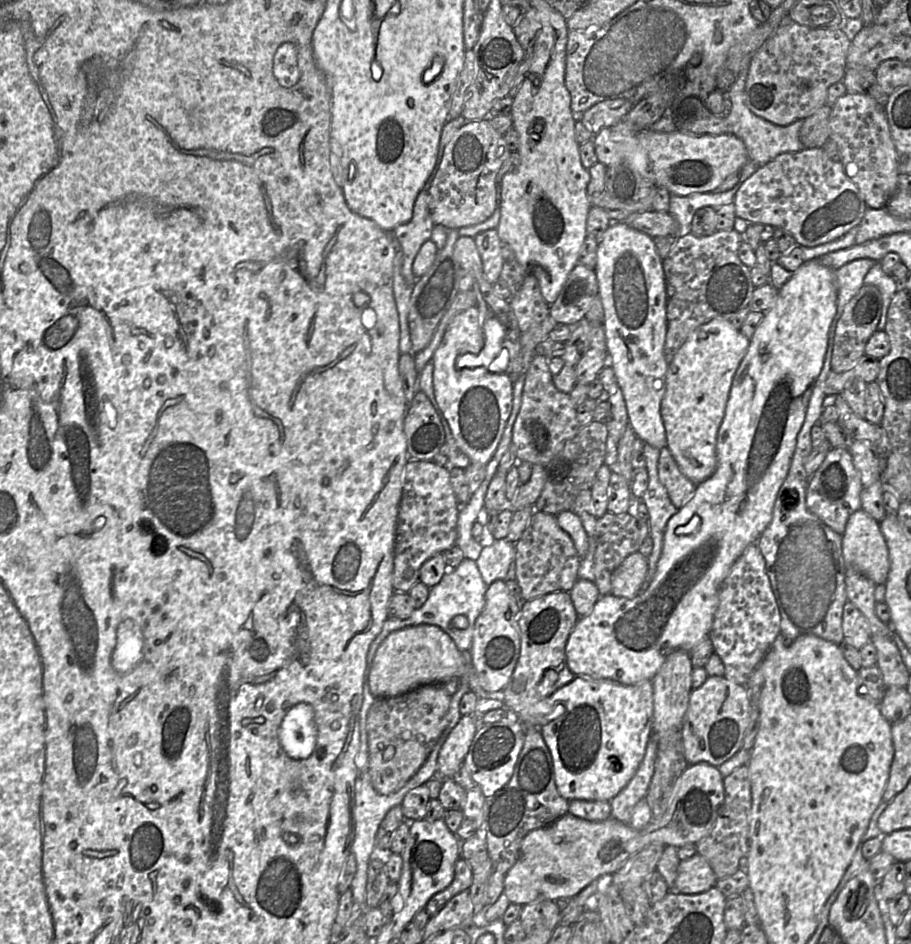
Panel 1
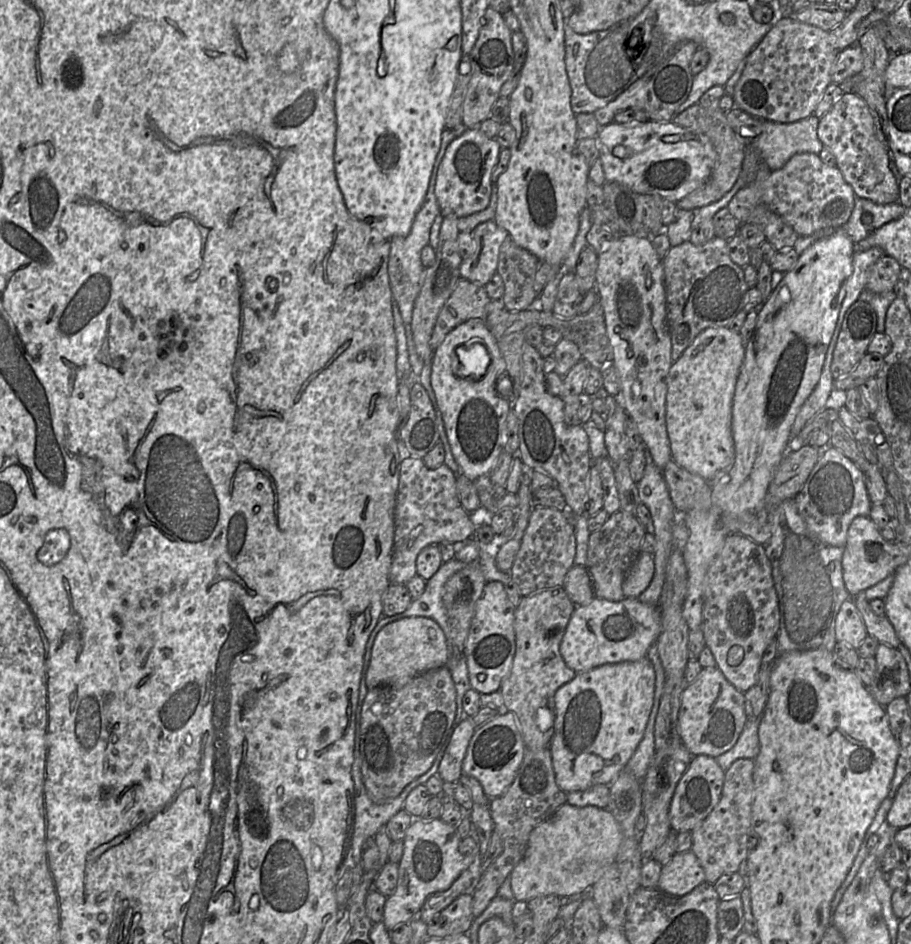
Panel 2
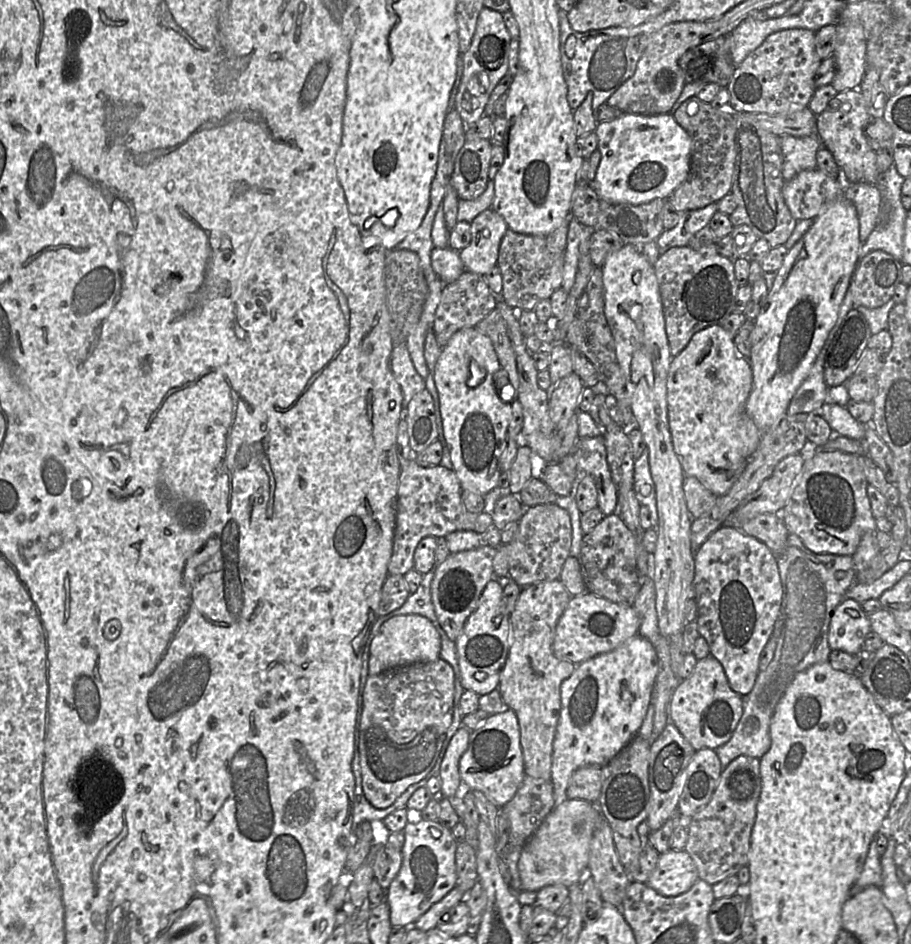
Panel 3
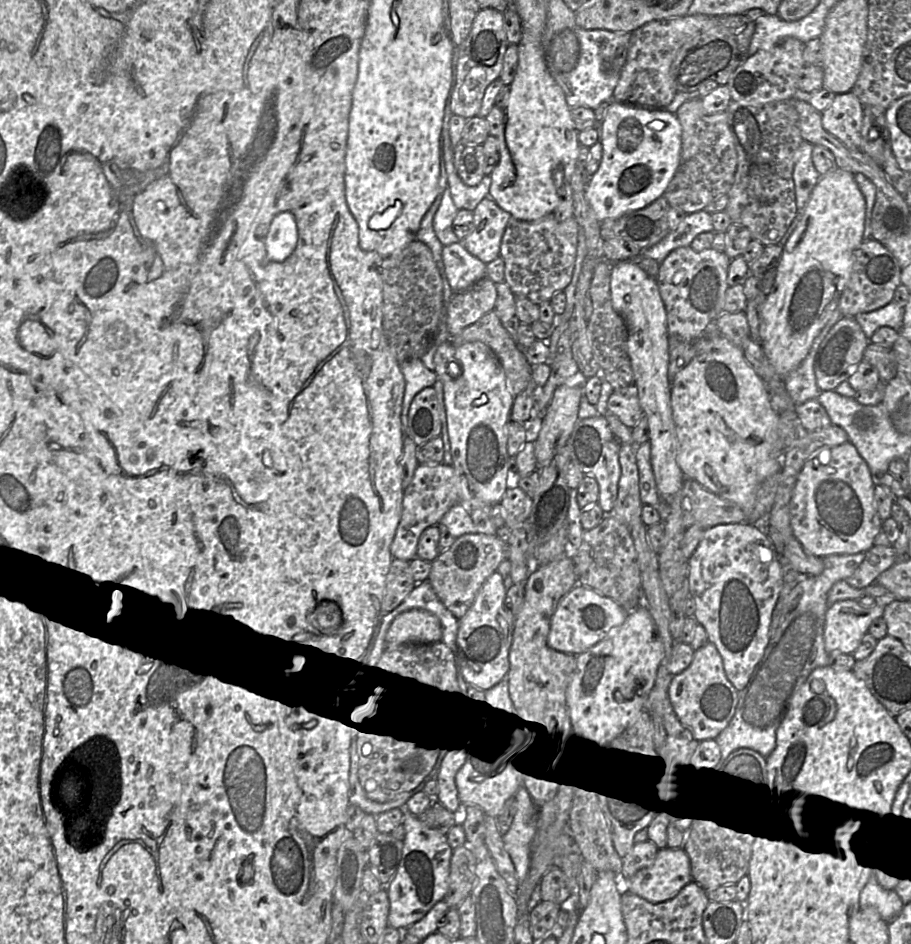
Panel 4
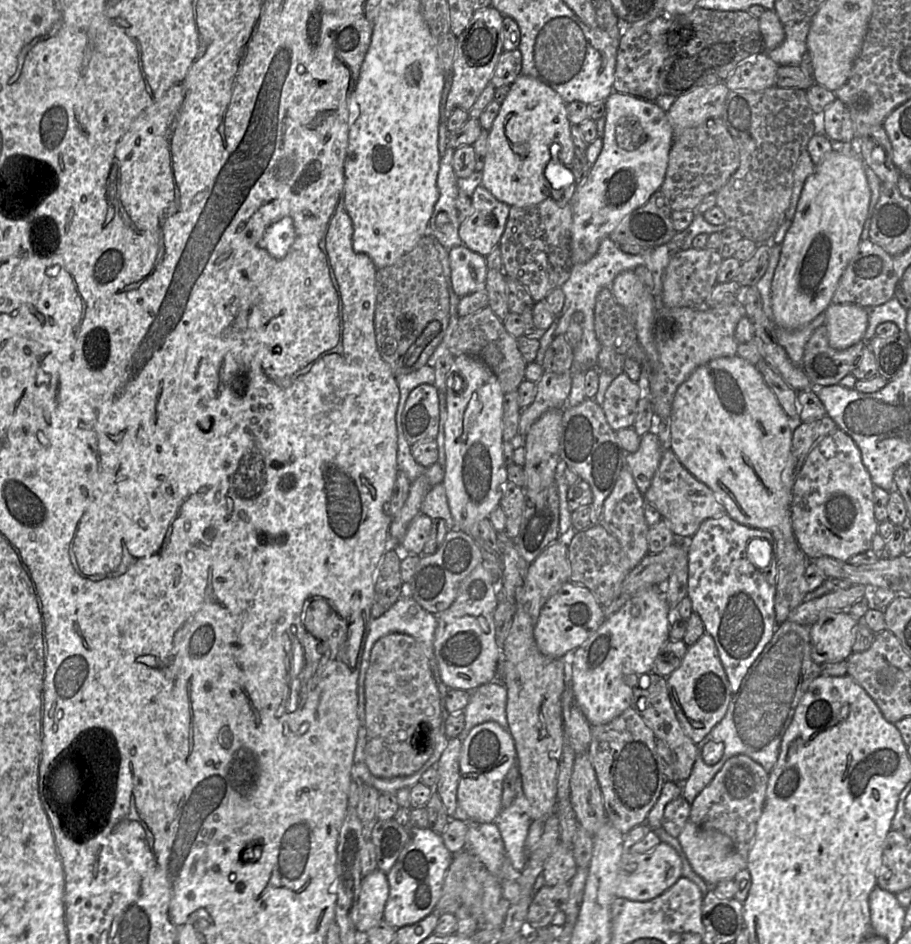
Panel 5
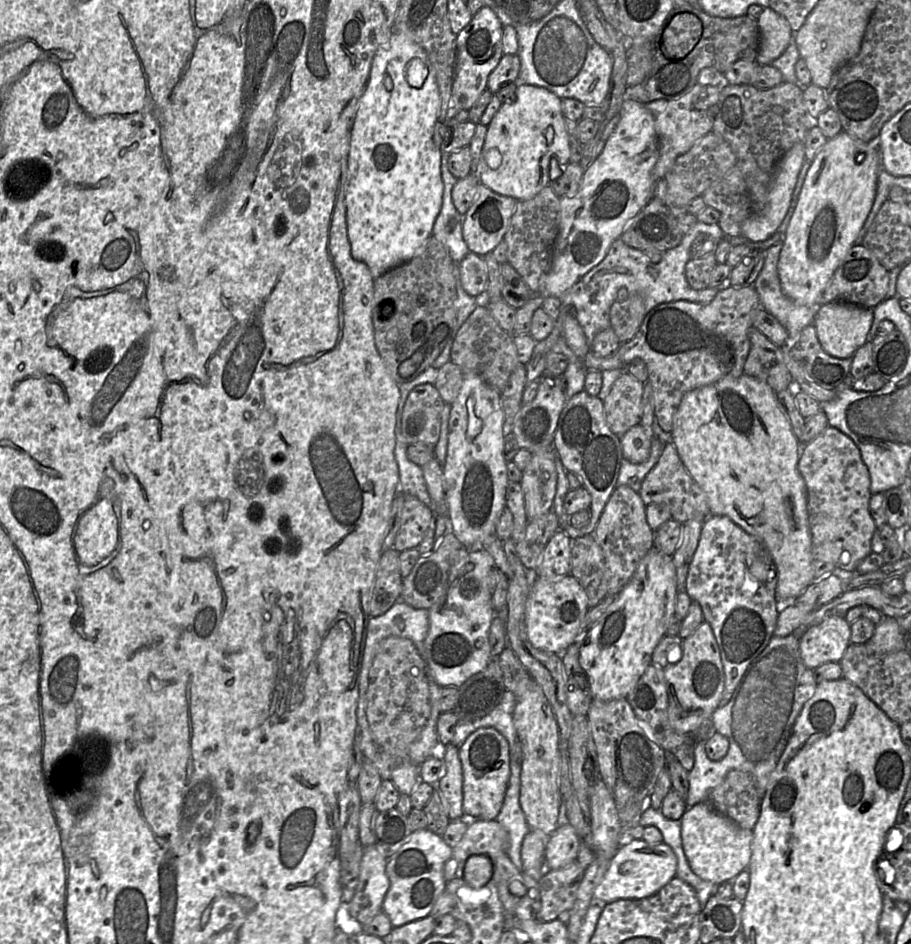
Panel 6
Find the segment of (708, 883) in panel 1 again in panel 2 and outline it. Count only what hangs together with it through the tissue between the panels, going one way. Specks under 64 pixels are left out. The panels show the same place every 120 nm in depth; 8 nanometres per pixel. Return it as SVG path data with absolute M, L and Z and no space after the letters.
M692 850L676 853L661 868L658 889L672 896L684 896L705 881L704 870Z

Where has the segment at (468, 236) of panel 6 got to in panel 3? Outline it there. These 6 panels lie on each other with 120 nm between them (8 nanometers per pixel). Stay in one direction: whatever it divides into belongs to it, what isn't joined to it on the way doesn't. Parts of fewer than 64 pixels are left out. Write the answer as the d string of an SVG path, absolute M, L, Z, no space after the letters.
M492 208L477 215L470 223L471 242L459 251L466 271L482 276L497 266L501 241L508 230L504 218Z

